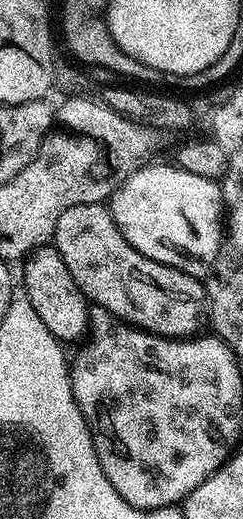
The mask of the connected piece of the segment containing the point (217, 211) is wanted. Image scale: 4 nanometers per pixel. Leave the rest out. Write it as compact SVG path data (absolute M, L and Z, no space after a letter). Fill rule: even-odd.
M155 162L153 165L147 165L142 167L136 173L132 173L116 190L114 190L114 194L111 195L108 200L108 206L112 213L112 217L116 221L120 233L124 233L124 237L136 248L136 250L140 253L144 253L144 257L148 257L152 261L160 261L164 265L175 267L189 275L196 275L199 277L209 276L214 262L216 261L216 257L218 256L218 250L222 244L222 237L224 234L224 204L222 201L222 188L215 182L215 180L198 177L195 173L186 172L182 167L177 165L165 167L164 164L157 163L158 162Z

